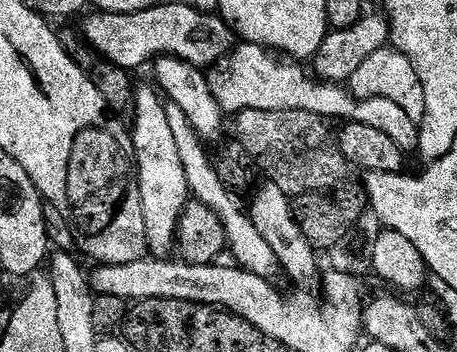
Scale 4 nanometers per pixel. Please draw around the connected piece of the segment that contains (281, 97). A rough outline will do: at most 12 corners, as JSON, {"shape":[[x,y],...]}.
{"shape":[[243,41],[206,72],[228,116],[305,110],[369,125],[404,153],[420,124],[302,62]]}

